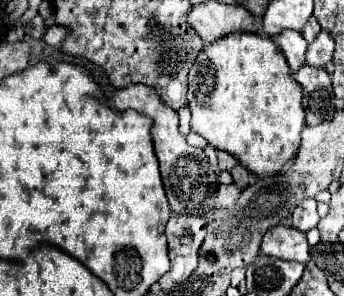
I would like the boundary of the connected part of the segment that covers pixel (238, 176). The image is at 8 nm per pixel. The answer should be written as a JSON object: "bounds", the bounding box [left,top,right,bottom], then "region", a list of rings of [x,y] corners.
{"bounds":[231,165,249,189],"region":[[[235,165],[231,169],[231,177],[233,177],[233,183],[239,187],[239,189],[245,189],[249,185],[249,171],[243,167],[243,165]]]}

